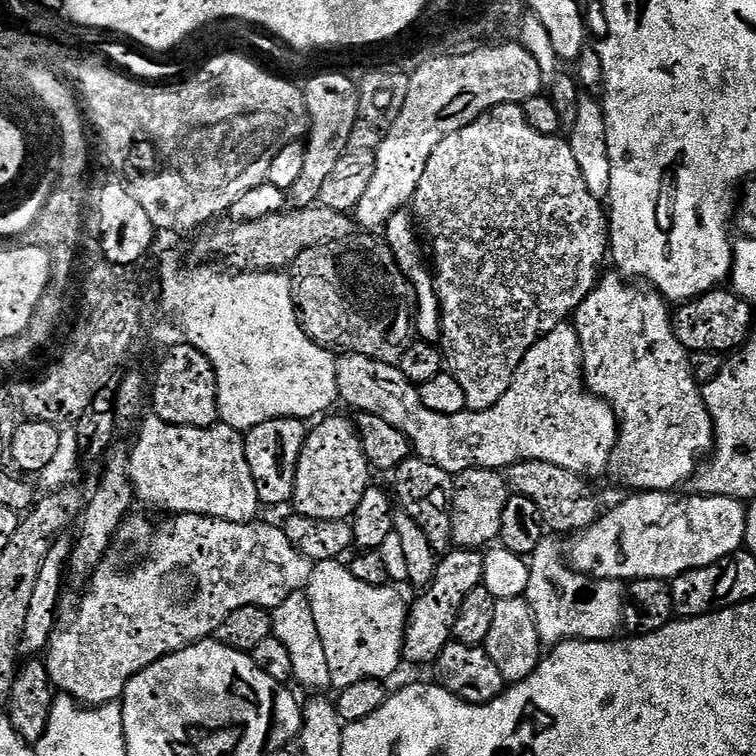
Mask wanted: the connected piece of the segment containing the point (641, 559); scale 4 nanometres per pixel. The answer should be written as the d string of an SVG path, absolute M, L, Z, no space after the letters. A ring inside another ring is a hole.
M637 491L635 494L628 495L632 496L626 497L617 508L612 508L609 512L607 509L595 524L585 528L573 539L576 541L572 544L570 564L581 576L591 578L593 581L631 582L654 578L670 582L678 574L702 566L710 566L745 547L744 535L746 534L748 509L743 500L736 500L732 496L692 494L689 500L684 500L681 504L666 509L660 516L661 493Z

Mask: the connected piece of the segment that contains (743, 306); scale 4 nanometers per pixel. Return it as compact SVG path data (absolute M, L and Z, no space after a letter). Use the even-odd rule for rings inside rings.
M731 290L710 291L695 300L681 303L677 308L680 309L677 312L675 309L671 313L672 329L678 342L682 342L682 346L688 349L689 353L724 352L723 354L728 354L743 348L748 343L749 336L753 335L753 305L747 304L741 296L737 296Z

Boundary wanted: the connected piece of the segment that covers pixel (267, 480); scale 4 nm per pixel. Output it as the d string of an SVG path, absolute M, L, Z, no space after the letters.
M291 416L262 422L262 426L254 426L244 436L246 462L250 462L250 474L254 474L261 505L287 505L291 501L294 494L294 482L298 474L298 458L302 454L304 440L308 434L309 429L305 421L295 420Z

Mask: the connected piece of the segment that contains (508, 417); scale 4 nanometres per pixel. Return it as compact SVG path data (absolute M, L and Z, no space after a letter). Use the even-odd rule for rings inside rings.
M565 322L550 330L532 348L531 355L536 356L536 360L529 359L521 364L504 397L481 412L465 410L458 414L434 414L434 410L426 410L426 406L422 406L419 387L408 381L397 365L347 354L341 355L336 362L339 399L356 408L357 413L378 414L378 418L390 422L390 426L406 434L413 453L419 459L429 460L434 466L453 474L471 468L507 470L519 460L550 462L585 478L600 476L607 468L609 471L614 460L616 441L620 438L620 423L612 407L595 396L584 383L584 359L575 327Z

